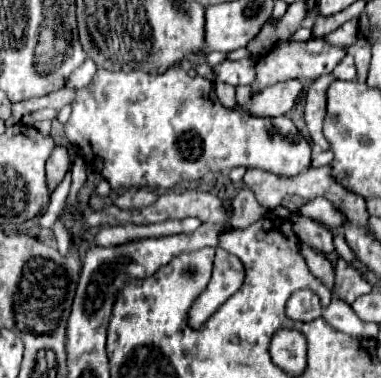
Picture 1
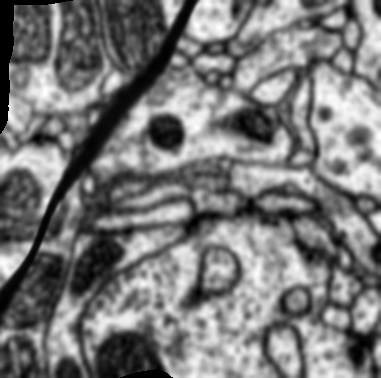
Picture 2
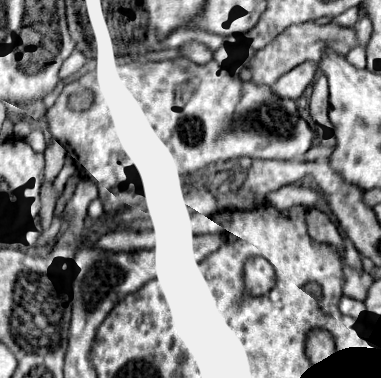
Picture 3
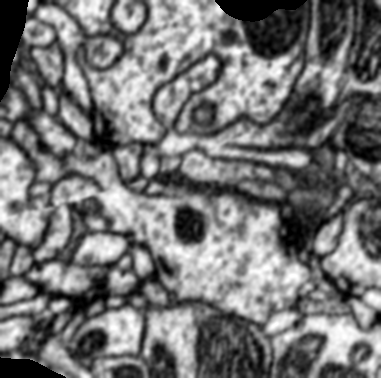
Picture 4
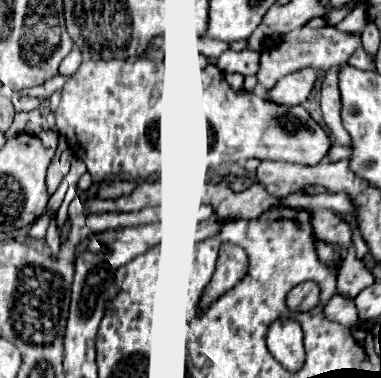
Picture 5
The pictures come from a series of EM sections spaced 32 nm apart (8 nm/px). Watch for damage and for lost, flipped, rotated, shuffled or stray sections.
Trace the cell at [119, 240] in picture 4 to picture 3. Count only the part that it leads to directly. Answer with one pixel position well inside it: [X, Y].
[292, 86]

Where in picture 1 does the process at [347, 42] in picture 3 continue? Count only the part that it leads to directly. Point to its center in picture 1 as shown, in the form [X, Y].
[291, 60]

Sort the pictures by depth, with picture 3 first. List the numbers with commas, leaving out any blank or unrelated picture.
3, 2, 5, 1, 4

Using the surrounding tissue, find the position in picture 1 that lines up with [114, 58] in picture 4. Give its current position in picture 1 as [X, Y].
[290, 302]

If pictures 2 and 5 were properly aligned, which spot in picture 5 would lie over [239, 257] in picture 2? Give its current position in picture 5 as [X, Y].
[253, 254]

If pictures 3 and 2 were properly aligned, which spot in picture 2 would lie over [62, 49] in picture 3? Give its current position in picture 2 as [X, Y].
[102, 66]

